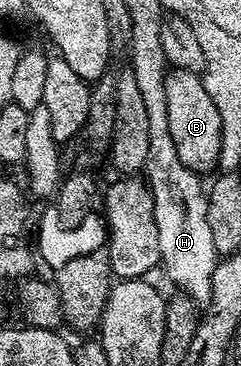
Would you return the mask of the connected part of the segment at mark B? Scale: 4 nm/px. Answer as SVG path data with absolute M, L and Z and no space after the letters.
M171 69L164 77L165 108L168 110L169 134L173 137L177 154L189 169L204 173L219 162L221 149L221 113L213 105L208 84L199 80L193 71Z

